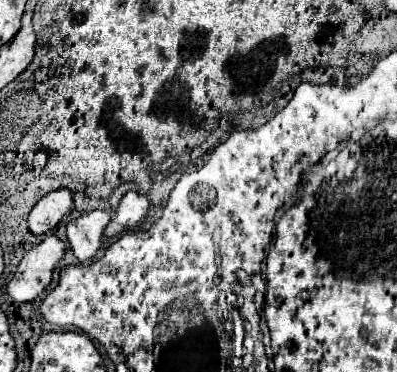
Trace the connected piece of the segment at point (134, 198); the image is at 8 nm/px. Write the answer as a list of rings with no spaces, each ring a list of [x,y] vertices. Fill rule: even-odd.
[[[129,191],[123,199],[121,199],[121,205],[117,209],[117,213],[113,215],[111,223],[107,225],[105,229],[105,237],[113,237],[113,235],[119,235],[119,233],[125,233],[137,225],[141,225],[147,215],[149,215],[149,209],[151,209],[151,201],[137,193],[137,191]]]

